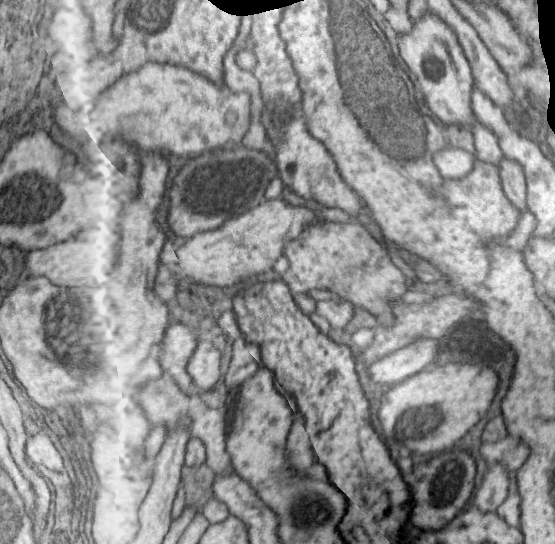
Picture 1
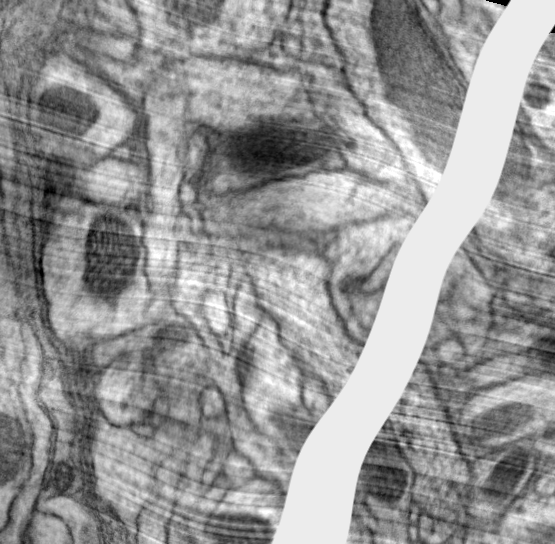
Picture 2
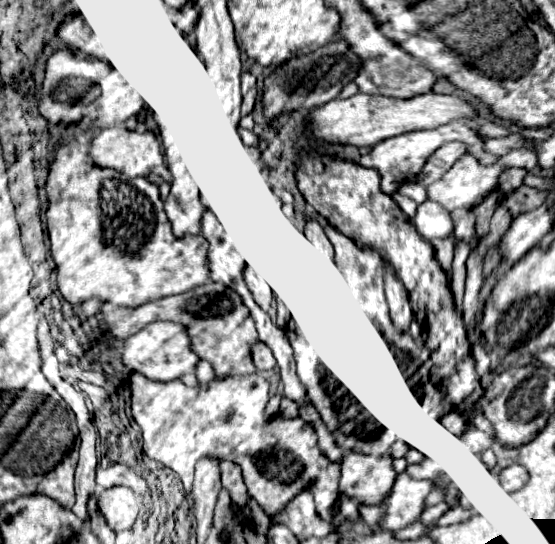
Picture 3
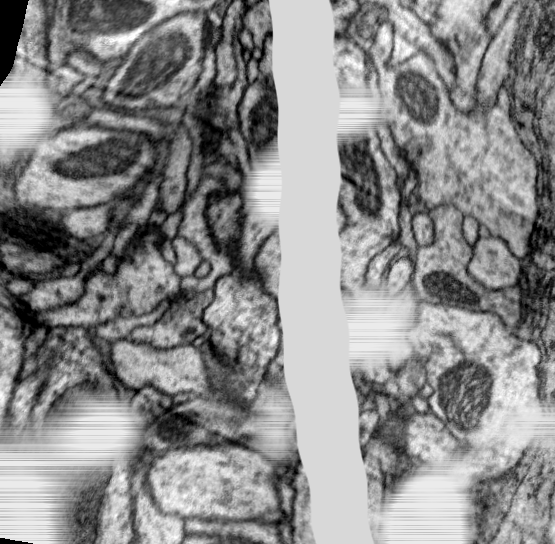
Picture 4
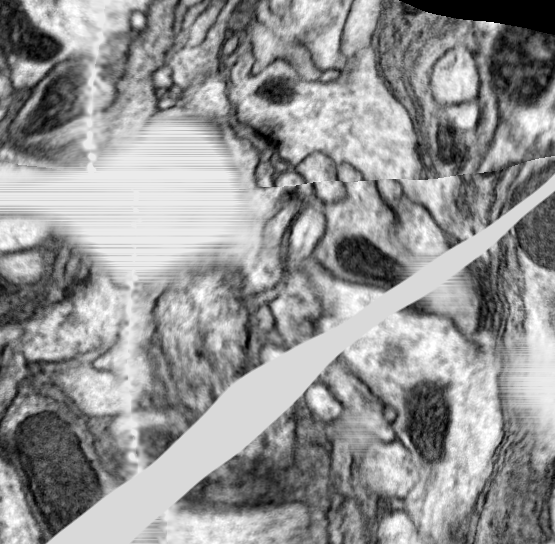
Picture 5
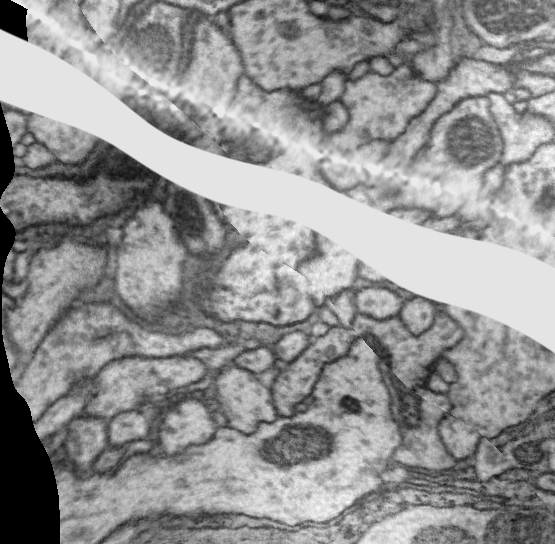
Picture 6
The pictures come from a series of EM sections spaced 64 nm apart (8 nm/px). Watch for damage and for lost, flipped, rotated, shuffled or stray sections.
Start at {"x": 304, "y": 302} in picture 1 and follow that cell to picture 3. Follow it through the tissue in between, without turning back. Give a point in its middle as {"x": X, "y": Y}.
{"x": 407, "y": 206}

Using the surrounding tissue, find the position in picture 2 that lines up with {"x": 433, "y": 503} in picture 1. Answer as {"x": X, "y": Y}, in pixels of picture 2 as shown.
{"x": 494, "y": 489}

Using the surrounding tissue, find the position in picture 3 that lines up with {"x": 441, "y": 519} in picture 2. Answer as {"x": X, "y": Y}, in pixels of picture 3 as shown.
{"x": 465, "y": 435}

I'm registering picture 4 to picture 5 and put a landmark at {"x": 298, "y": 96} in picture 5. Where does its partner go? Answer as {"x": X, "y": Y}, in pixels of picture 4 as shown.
{"x": 437, "y": 116}

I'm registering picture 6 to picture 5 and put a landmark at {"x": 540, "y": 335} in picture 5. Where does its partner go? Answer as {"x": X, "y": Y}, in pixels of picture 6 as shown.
{"x": 417, "y": 523}

